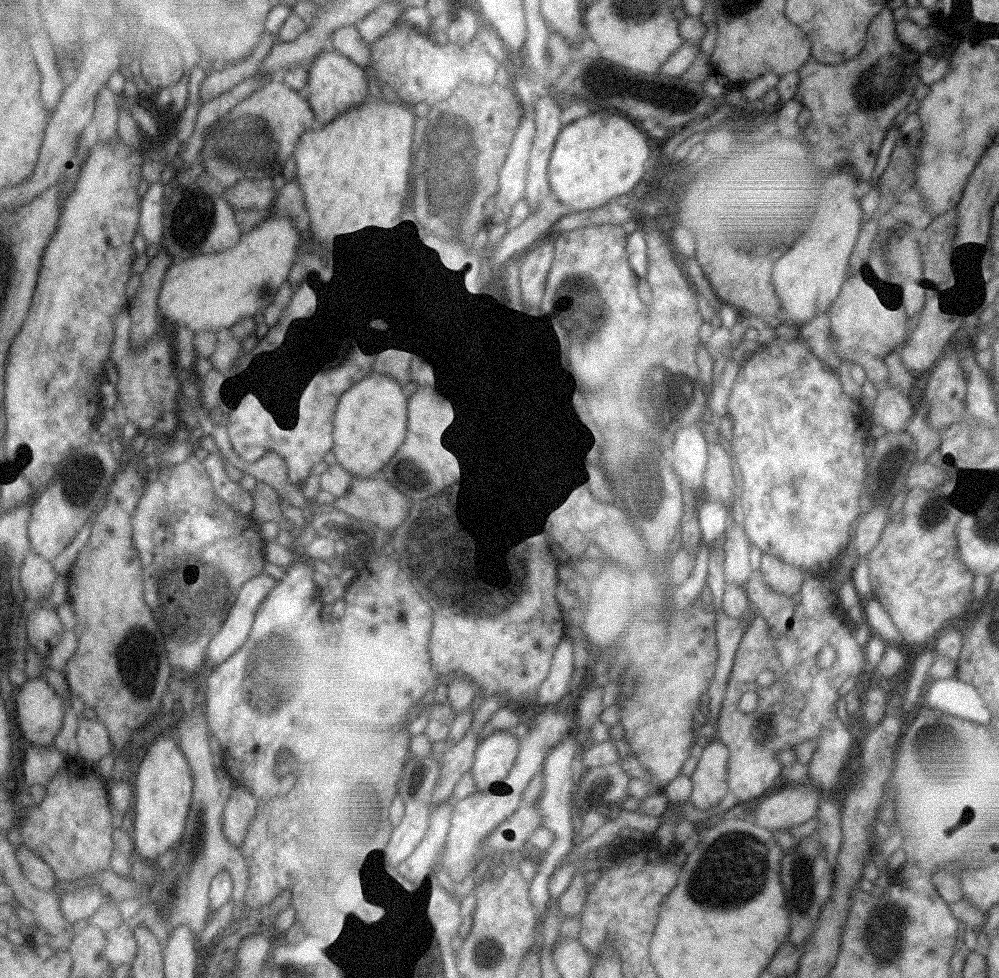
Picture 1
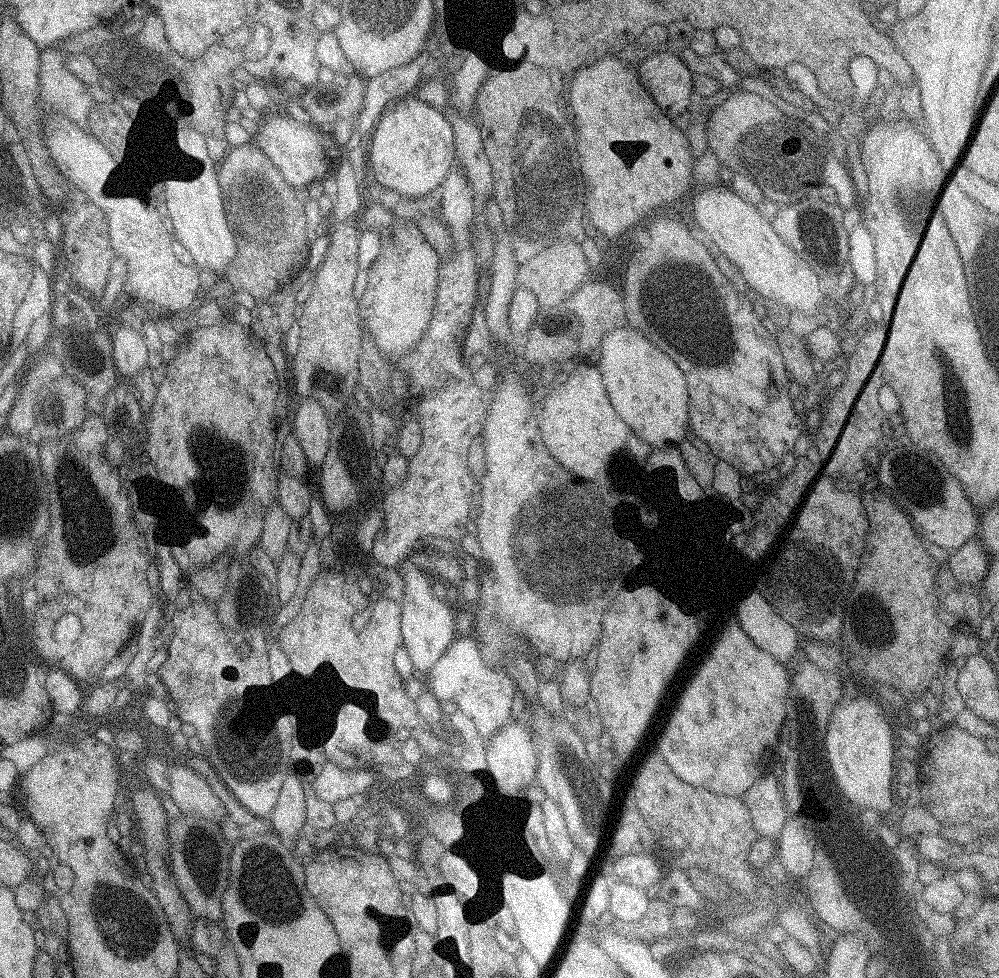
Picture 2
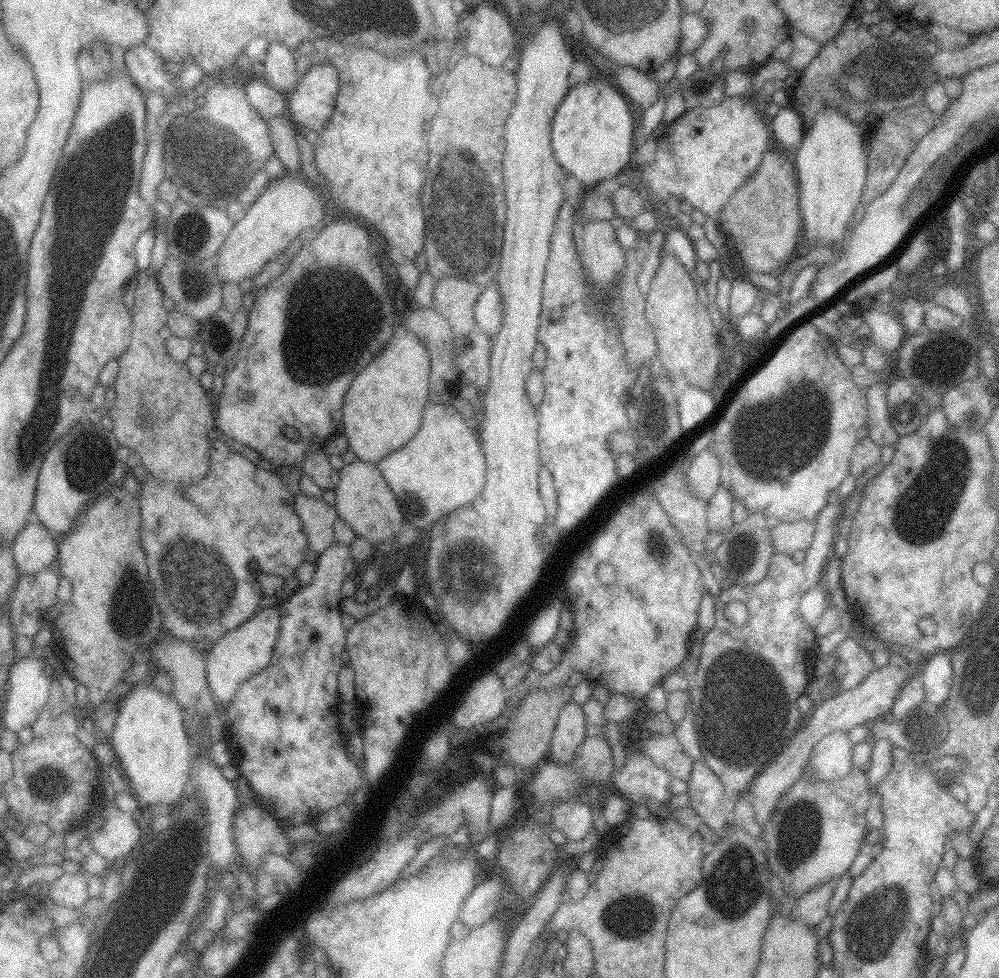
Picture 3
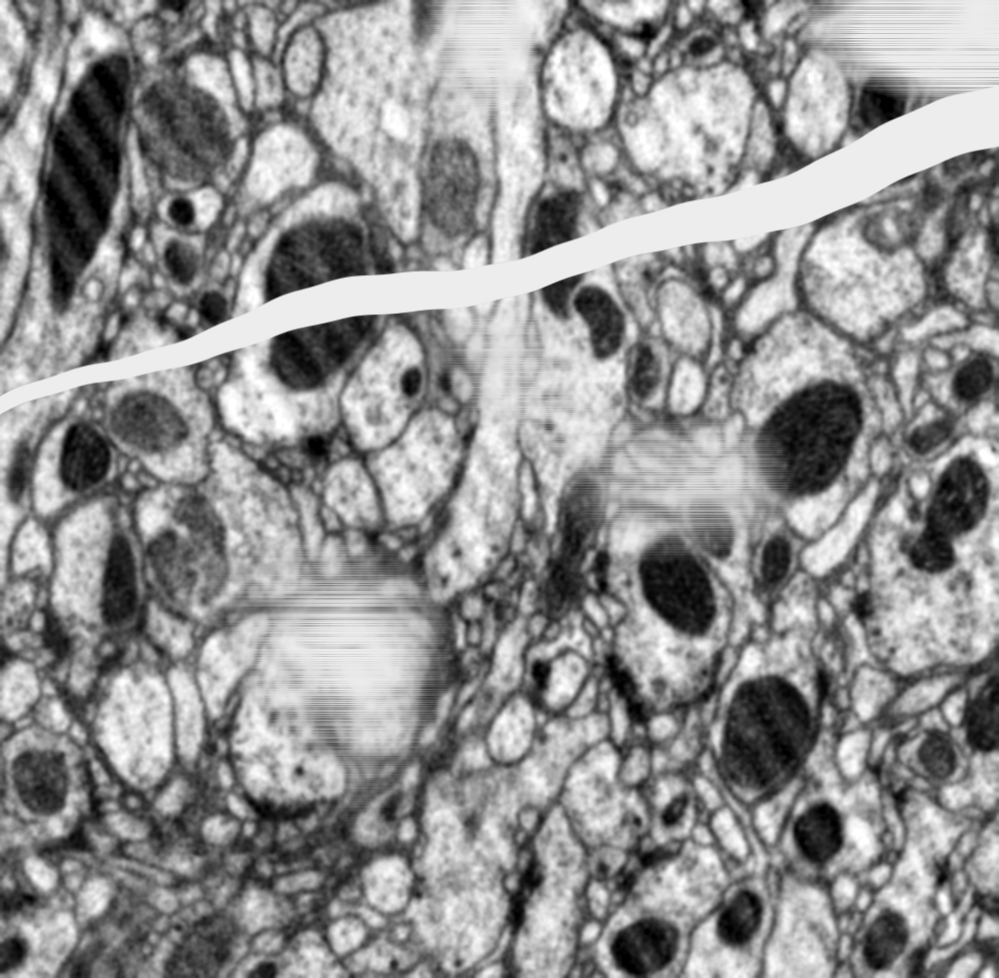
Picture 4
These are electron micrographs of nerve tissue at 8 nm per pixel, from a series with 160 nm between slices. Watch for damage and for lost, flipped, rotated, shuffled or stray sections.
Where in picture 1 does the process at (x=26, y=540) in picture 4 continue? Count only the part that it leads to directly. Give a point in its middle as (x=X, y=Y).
(x=38, y=575)

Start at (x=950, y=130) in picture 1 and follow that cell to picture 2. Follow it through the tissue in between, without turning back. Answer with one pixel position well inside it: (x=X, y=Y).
(x=58, y=90)

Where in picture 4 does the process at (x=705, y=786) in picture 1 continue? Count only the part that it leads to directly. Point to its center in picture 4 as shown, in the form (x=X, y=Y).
(x=727, y=829)

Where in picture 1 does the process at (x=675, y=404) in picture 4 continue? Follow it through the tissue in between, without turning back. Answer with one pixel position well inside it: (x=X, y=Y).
(x=688, y=450)

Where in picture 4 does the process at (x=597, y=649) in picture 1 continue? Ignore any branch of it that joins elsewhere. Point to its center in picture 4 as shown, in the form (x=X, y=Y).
(x=565, y=677)

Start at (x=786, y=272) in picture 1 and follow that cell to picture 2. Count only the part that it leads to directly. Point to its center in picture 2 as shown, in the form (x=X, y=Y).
(x=193, y=195)

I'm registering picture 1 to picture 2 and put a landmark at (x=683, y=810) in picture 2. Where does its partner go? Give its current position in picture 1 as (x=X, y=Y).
(x=301, y=816)

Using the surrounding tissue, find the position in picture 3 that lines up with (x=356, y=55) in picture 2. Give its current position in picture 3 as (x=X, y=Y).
(x=651, y=48)

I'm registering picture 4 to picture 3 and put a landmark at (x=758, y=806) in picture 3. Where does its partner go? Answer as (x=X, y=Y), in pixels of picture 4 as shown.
(x=771, y=829)

